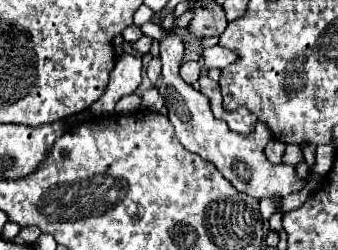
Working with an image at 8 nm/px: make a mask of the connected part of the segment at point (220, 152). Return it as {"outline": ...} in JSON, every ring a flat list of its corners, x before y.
{"outline":[[164,30,164,38,160,40,160,58,162,58,162,84,158,86,158,92,164,98,164,106,168,108,168,118,172,126,176,128,176,138,180,144,184,144,186,150,196,152,202,160,212,162,216,170,238,190,244,192,256,200,270,198,270,196,288,196,292,192,300,192,306,186,306,180,302,180,296,174,294,166,286,164,270,164,270,160,264,154,264,148,268,140,272,140,270,130,266,124,256,122,254,130,248,136,236,134,228,130,224,120,214,118,210,104,204,94,194,90,190,84,186,84,178,70,182,64,184,44,174,30]]}

